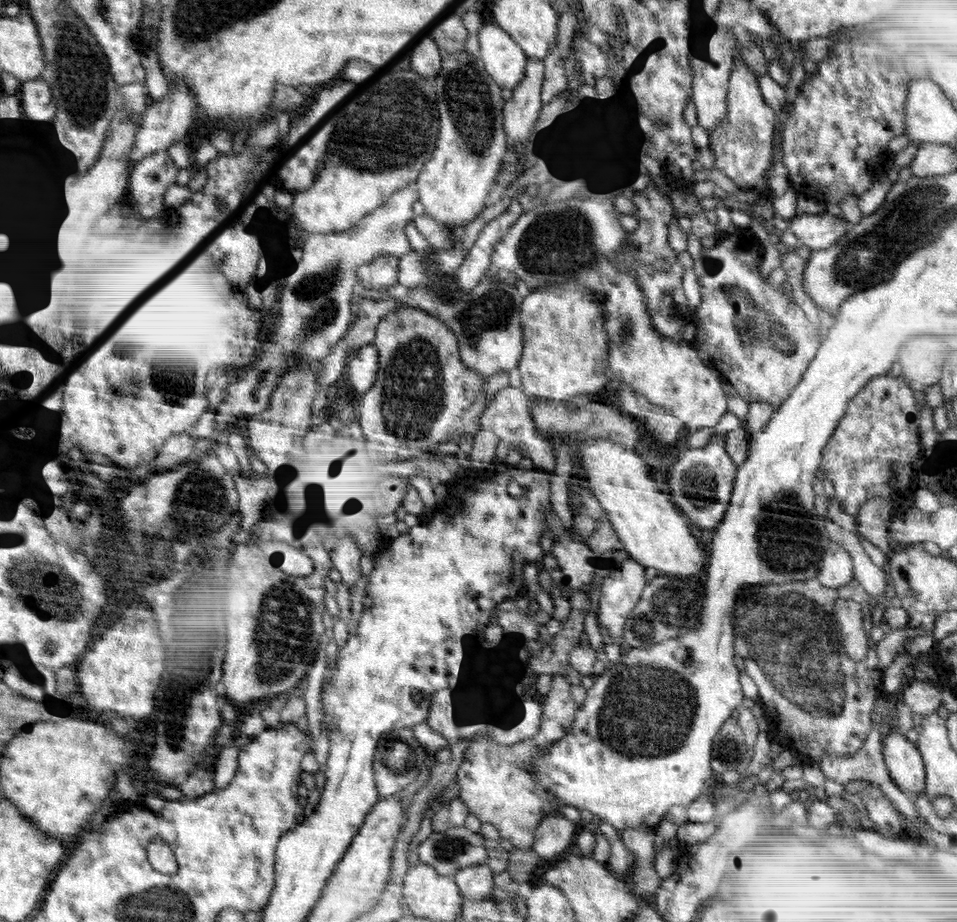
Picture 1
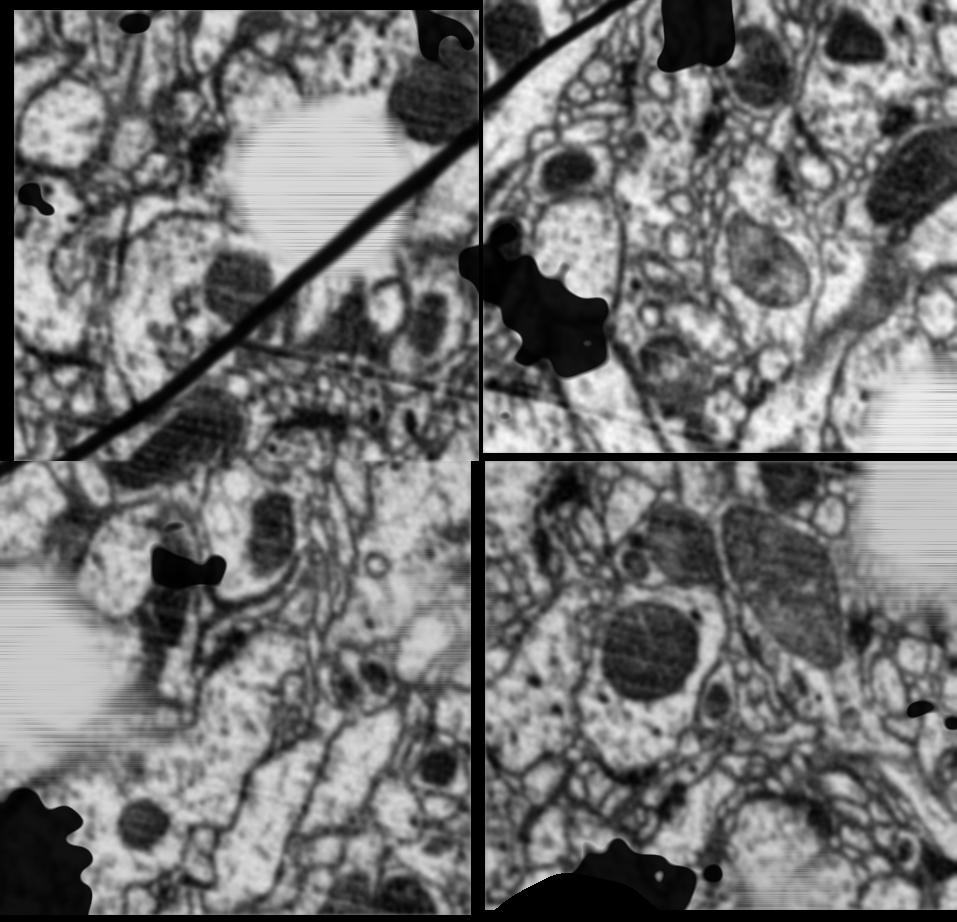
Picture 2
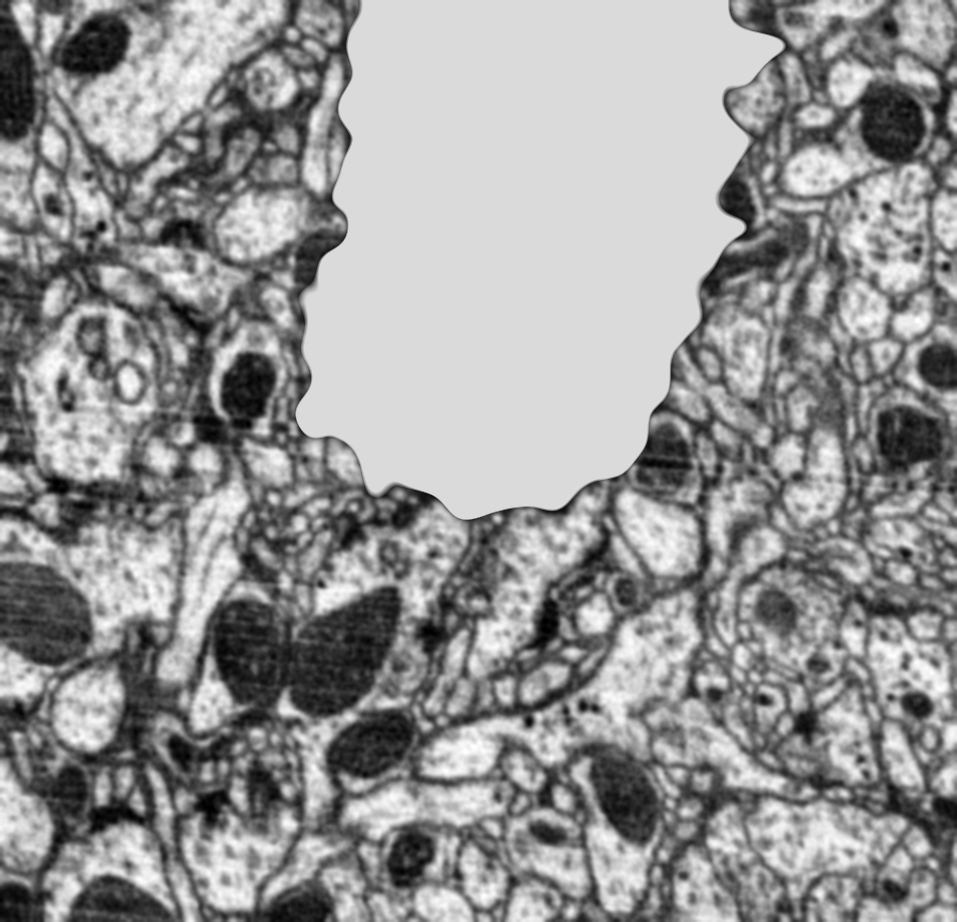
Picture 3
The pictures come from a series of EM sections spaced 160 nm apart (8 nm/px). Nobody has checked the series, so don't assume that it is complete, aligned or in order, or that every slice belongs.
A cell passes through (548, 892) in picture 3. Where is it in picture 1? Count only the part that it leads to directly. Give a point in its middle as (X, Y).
(550, 921)

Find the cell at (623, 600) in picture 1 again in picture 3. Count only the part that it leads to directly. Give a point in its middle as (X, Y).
(593, 617)

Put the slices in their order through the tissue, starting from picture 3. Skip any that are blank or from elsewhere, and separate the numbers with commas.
3, 1, 2

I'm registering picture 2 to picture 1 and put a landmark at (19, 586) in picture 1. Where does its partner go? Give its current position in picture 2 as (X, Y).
(5, 493)

